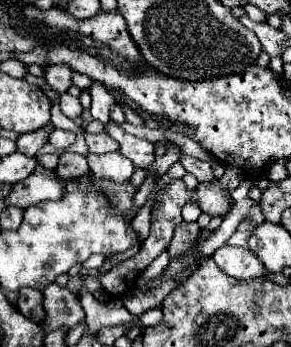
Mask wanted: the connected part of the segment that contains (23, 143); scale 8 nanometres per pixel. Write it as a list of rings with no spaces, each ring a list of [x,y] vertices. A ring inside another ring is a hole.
[[[48,123],[48,125],[40,127],[40,129],[36,129],[36,131],[28,133],[28,135],[20,135],[18,141],[16,141],[18,143],[18,151],[28,155],[28,157],[36,157],[36,151],[48,143],[48,137],[50,137],[52,129],[54,129],[54,125]]]

